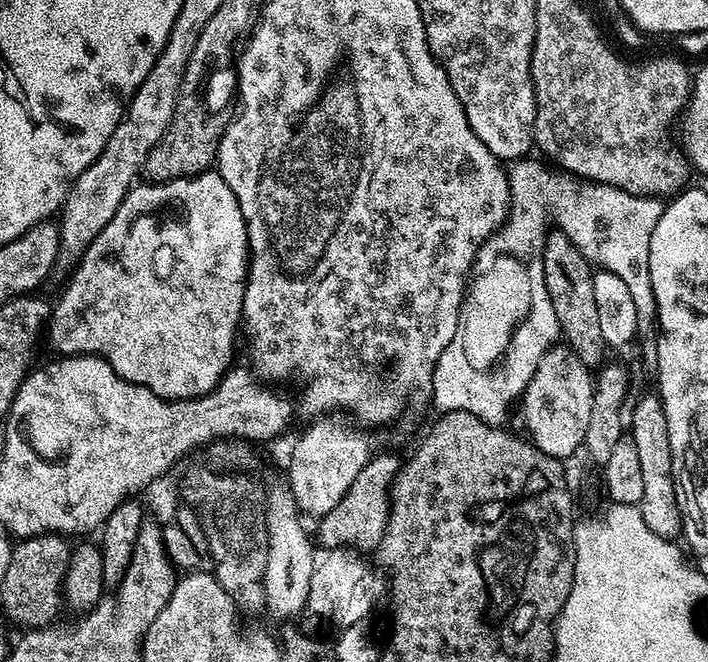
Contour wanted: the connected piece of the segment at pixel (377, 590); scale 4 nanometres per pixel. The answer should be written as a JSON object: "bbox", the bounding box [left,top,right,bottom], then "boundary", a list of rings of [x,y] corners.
{"bbox":[306,548,386,630],"boundary":[[[324,548],[321,553],[312,566],[306,612],[314,619],[329,624],[333,630],[369,619],[373,615],[372,607],[379,602],[380,595],[386,592],[386,580],[381,571],[371,563],[368,565],[362,557],[355,556],[360,554],[352,548]]]}

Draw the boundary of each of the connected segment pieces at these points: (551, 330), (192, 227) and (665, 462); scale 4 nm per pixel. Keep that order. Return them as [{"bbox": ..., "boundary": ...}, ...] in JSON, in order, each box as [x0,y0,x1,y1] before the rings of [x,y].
[{"bbox":[430,159,664,425],"boundary":[[[532,159],[515,161],[507,169],[508,189],[512,195],[508,219],[478,250],[460,307],[458,330],[454,330],[450,346],[442,350],[432,371],[430,401],[437,408],[437,413],[466,410],[488,424],[503,425],[508,407],[523,397],[530,378],[534,378],[534,370],[538,370],[538,362],[561,339],[558,318],[554,314],[550,294],[546,294],[542,274],[544,239],[550,231],[548,216],[556,223],[553,225],[567,234],[578,250],[582,250],[589,264],[620,275],[622,281],[629,284],[631,297],[637,306],[637,320],[644,320],[644,332],[648,332],[648,356],[652,356],[652,327],[658,321],[654,286],[650,282],[650,234],[654,234],[654,226],[658,226],[664,204],[651,196],[635,196],[609,184],[588,182],[583,185],[585,188],[576,188],[577,177],[563,170],[551,172],[547,163],[539,164]]]},{"bbox":[46,170,250,400],"boundary":[[[215,170],[199,172],[196,176],[189,176],[187,180],[167,180],[161,184],[137,183],[126,194],[122,206],[118,206],[114,218],[106,222],[98,238],[94,238],[94,242],[90,242],[80,259],[75,261],[73,268],[76,269],[73,270],[68,285],[61,290],[60,297],[54,300],[52,315],[46,325],[46,337],[52,343],[53,350],[60,356],[100,356],[123,380],[134,386],[146,386],[164,400],[192,400],[214,391],[233,363],[232,347],[236,344],[236,331],[239,333],[242,328],[244,286],[248,280],[250,263],[248,237],[241,224],[243,219],[238,198],[234,198],[234,190],[226,186],[220,173]]]},{"bbox":[630,391,682,540],"boundary":[[[655,391],[634,400],[630,435],[638,448],[638,463],[642,470],[642,498],[638,505],[642,522],[662,538],[672,540],[682,532],[680,506],[676,502],[676,479],[672,477],[672,439],[666,426],[666,410]]]}]

